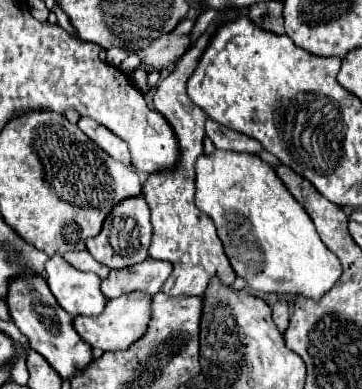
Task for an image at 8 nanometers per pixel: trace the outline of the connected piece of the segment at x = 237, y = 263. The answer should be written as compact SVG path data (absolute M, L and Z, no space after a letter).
M215 149L211 155L197 159L197 193L195 205L207 213L217 227L217 235L223 241L225 253L239 277L247 281L253 291L261 293L301 293L311 299L319 299L339 279L341 265L337 257L323 245L315 225L303 205L287 191L275 169L255 153L221 151Z

